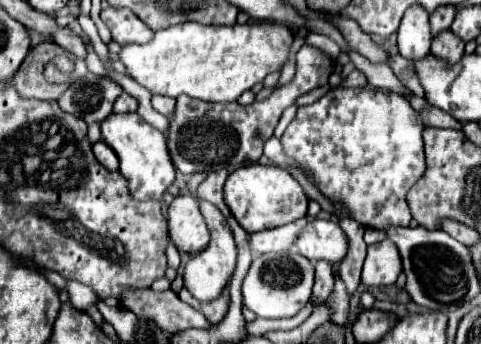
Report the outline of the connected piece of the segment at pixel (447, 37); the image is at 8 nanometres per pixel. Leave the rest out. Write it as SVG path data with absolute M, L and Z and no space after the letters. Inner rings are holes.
M445 30L433 38L431 52L441 58L447 58L453 64L453 62L461 60L461 56L465 52L463 48L465 48L465 42L457 34L453 34L451 30Z

